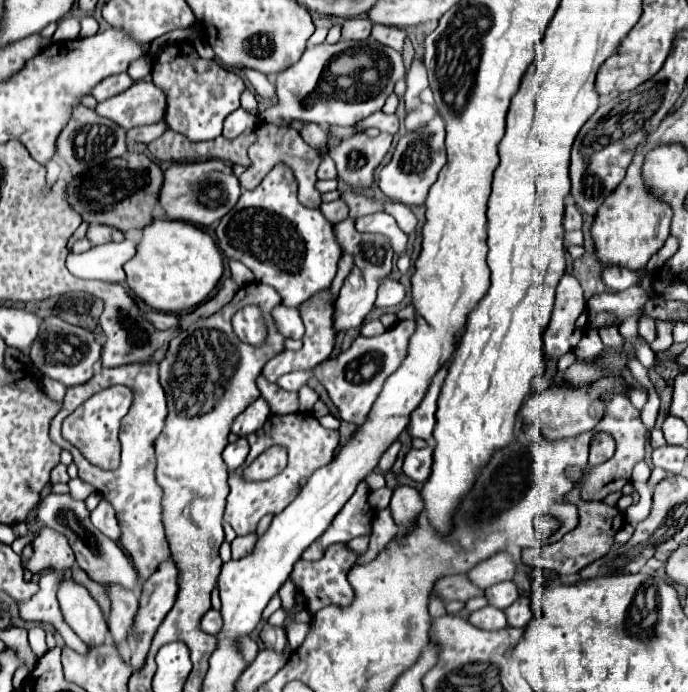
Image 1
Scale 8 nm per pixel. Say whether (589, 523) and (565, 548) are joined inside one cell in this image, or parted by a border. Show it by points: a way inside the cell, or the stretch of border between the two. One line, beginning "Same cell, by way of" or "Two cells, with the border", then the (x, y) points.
Same cell, by way of (584, 542)

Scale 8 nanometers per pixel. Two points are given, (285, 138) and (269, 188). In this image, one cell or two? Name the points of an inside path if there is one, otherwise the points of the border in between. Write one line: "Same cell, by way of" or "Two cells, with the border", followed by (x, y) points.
Two cells, with the border (243, 190), (255, 189), (276, 165), (285, 164), (286, 167), (293, 171), (298, 182), (298, 199), (300, 203), (309, 208), (319, 208)

